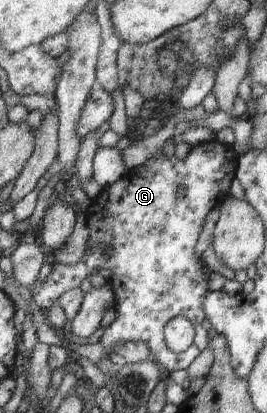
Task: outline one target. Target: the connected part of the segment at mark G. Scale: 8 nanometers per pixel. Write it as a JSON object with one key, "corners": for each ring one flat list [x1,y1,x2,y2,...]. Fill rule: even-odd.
{"corners":[[213,138,209,142,190,147,187,156,182,159,176,156,167,158,159,151,141,164,138,172,133,174,130,171,123,174,117,181,102,188,92,199,92,204,86,207,88,238,82,259,70,266,53,262,52,271,47,279,43,283,35,282,30,287,35,303,45,312,55,305,65,292,79,288,82,279,93,269,107,269,111,273,107,283,111,285,116,299,113,305,116,318,100,339,108,358,118,366,152,359,156,363,161,363,170,372,187,369,210,342,207,339,207,331,201,326,203,319,206,318,203,300,209,291,209,274,204,270,202,259,195,254,195,243,209,211,219,207,222,197,229,193,230,184,236,177,238,156,239,153,232,146,222,144],[180,186,185,187,183,197,179,195],[107,247,113,247,113,255,105,254],[177,315,187,317,197,331,195,343,178,354,167,347,163,335,165,324]]}

